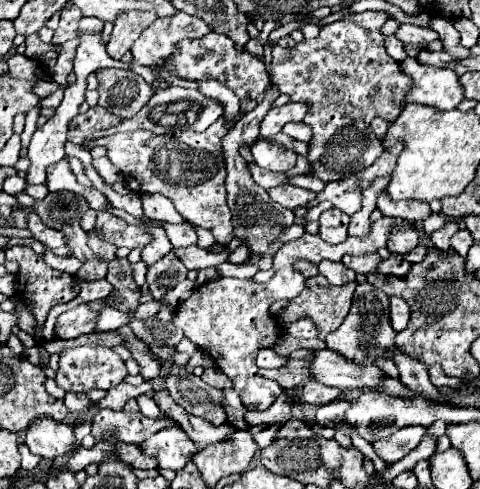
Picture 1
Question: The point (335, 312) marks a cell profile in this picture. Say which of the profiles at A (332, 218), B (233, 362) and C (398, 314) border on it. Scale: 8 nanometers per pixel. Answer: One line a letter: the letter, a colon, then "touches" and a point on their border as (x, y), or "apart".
A: apart
B: touches (300, 291)
C: apart

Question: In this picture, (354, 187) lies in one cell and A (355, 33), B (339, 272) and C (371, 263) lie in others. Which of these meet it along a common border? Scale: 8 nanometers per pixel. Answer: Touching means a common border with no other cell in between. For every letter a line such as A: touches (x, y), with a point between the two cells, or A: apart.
A: touches (343, 178)
B: apart
C: apart

